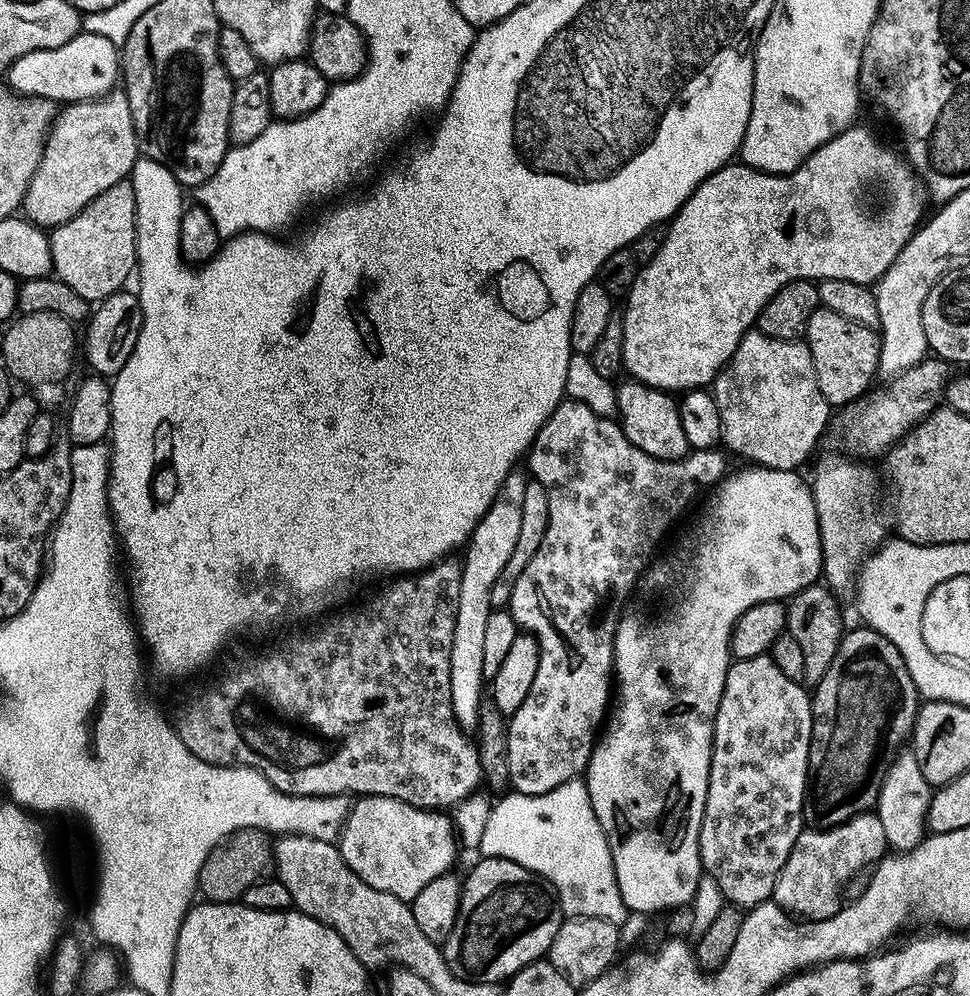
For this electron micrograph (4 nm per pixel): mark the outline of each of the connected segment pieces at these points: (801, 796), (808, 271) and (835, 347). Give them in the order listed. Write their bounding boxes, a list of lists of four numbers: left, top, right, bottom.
[[698,655,812,910],[622,126,926,394],[806,306,880,405]]

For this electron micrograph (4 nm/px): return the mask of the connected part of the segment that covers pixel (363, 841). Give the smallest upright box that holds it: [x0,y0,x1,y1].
[338,796,458,902]

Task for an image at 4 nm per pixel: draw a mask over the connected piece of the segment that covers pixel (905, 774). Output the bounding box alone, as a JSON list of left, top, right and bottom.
[874,751,934,853]

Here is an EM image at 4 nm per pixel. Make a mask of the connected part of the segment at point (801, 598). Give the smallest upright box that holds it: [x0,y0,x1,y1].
[786,582,846,686]

